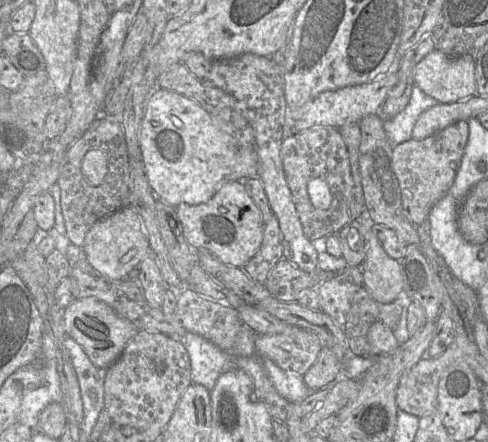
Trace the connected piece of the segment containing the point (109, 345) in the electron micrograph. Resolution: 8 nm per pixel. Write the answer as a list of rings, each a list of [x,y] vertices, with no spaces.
[[[95,297],[74,299],[64,308],[66,333],[84,350],[98,368],[108,369],[115,363],[127,343],[139,329],[128,319],[119,316],[109,305]]]

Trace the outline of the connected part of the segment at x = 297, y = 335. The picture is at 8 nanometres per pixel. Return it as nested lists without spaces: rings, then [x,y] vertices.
[[[292,327],[282,334],[256,335],[259,358],[268,358],[283,370],[304,375],[315,363],[322,345],[310,331]]]

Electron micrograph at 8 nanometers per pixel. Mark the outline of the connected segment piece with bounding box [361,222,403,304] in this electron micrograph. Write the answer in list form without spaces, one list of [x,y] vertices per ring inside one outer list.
[[[374,222],[366,224],[367,254],[361,269],[363,287],[377,302],[388,304],[403,292],[403,277],[399,260],[392,259],[383,250],[371,231]]]

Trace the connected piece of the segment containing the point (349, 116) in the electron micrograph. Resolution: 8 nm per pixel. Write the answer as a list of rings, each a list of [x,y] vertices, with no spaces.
[[[388,72],[368,83],[325,91],[305,103],[297,110],[286,108],[283,125],[284,138],[313,126],[330,126],[338,129],[348,151],[351,174],[354,180],[354,195],[358,202],[364,202],[361,177],[358,166],[358,148],[360,142],[359,122],[369,114],[377,114],[390,90],[397,83],[396,72]]]

